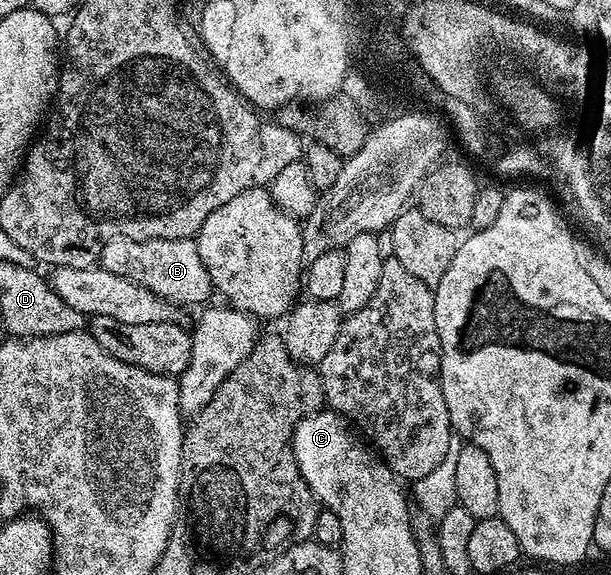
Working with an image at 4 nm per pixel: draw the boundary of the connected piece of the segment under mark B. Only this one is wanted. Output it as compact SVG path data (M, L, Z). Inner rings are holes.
M119 236L110 238L102 250L99 267L119 276L130 278L136 284L144 284L152 292L169 301L203 305L208 295L213 295L212 278L200 256L195 239L184 240L135 240Z

